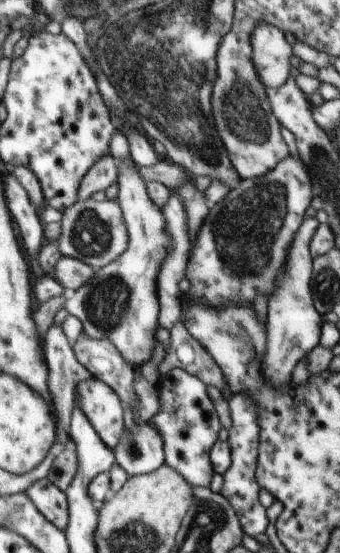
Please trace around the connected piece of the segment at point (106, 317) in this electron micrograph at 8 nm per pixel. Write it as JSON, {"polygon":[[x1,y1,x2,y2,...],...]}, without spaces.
{"polygon":[[119,160,117,183,119,186,118,203,128,232,128,245,125,252,103,268,94,270,93,276,83,286,69,293,64,308,83,325,83,333,92,339,109,339,109,342,122,354,125,362,133,368,147,363,155,350,155,333,159,324,159,297,157,277,162,264,170,251,171,235,167,230,167,221,162,210,149,198,145,180,143,180,135,162]]}

